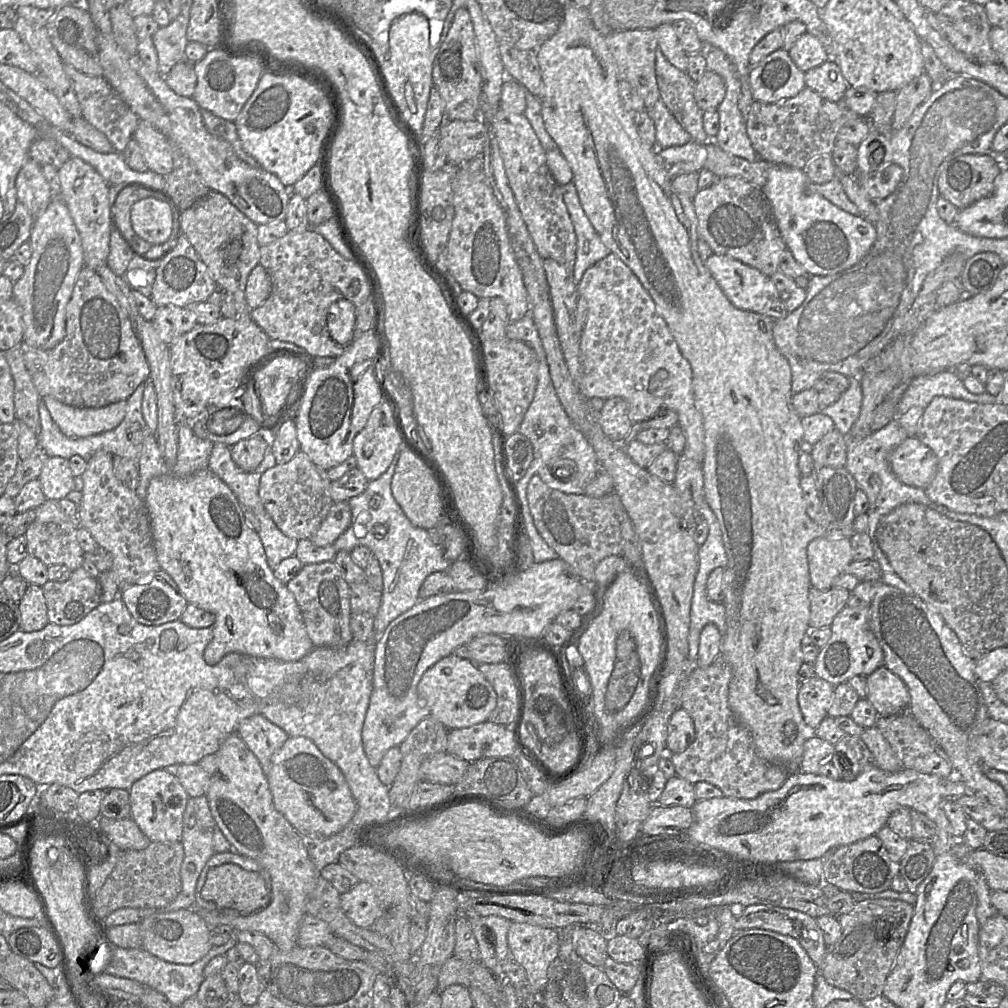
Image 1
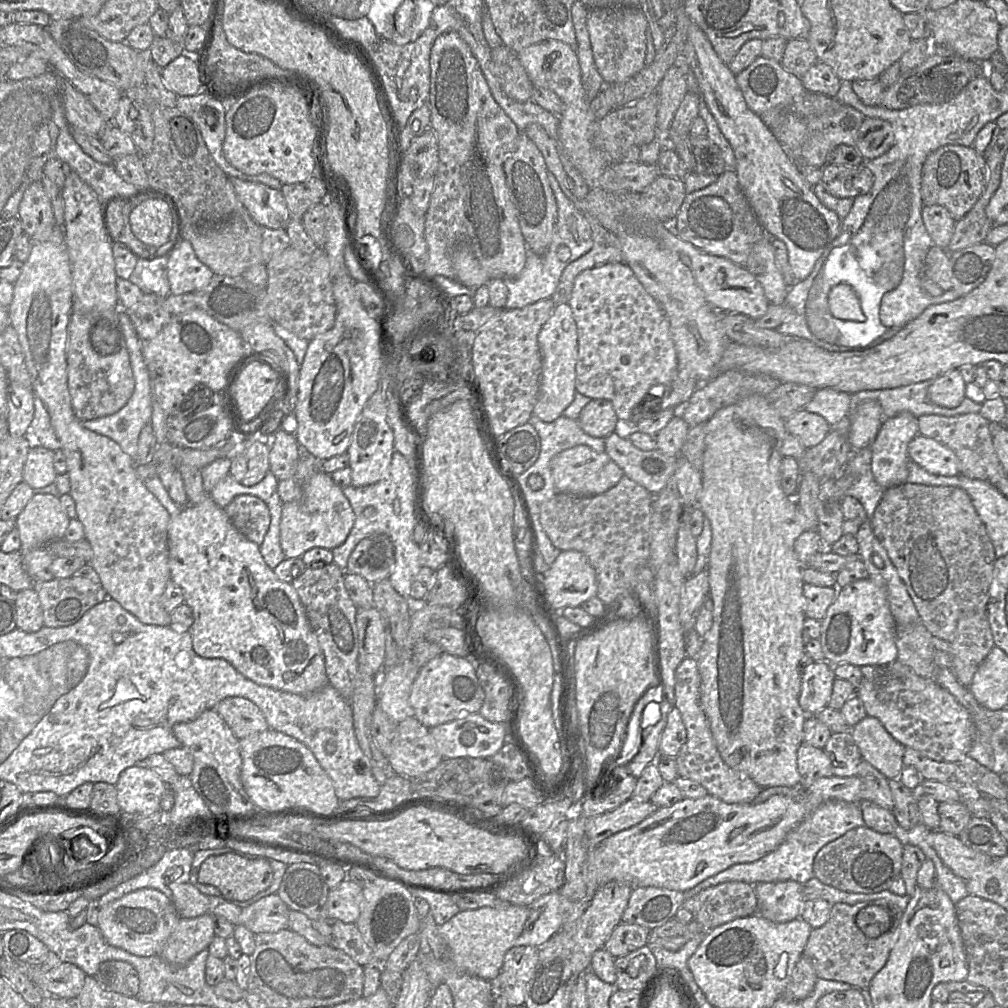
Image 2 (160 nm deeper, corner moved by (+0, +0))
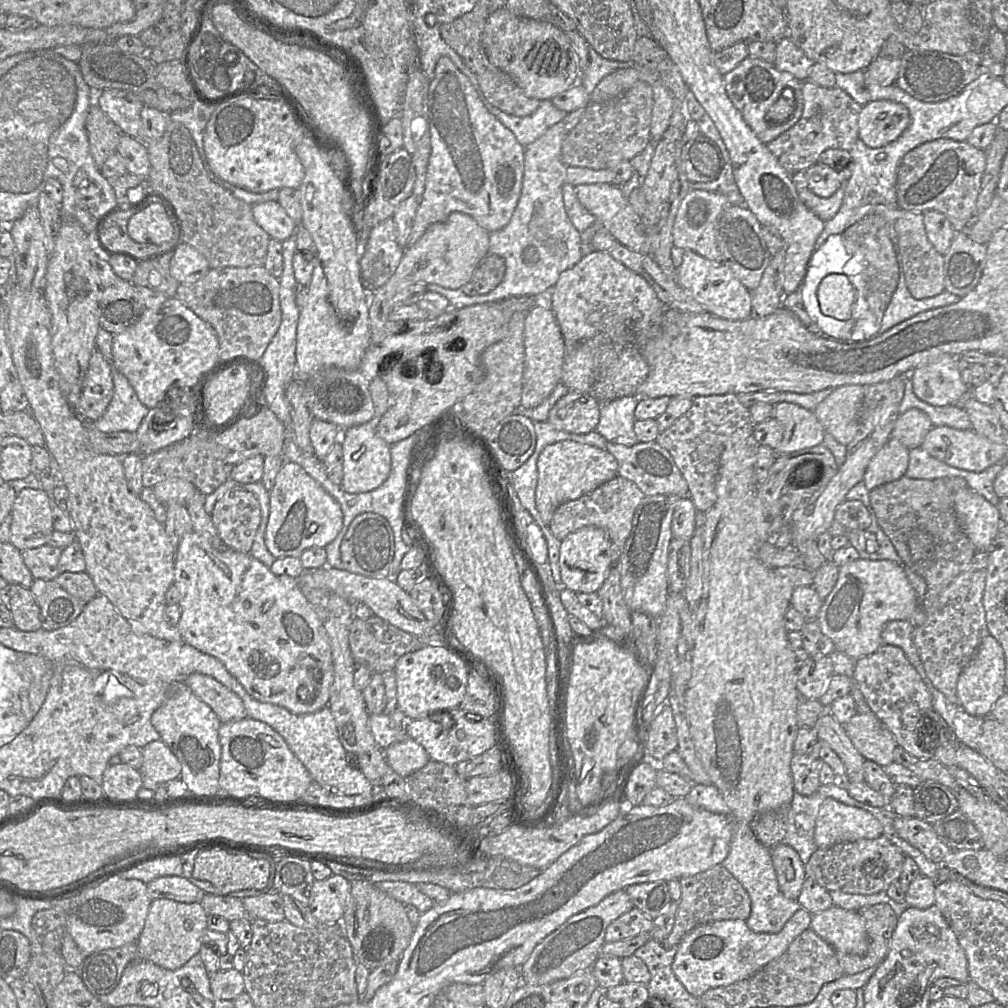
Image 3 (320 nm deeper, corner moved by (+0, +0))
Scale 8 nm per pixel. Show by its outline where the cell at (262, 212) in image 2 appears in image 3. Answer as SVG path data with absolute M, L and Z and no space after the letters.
M278 201L258 203L251 209L255 222L270 238L283 242L295 234L297 225Z

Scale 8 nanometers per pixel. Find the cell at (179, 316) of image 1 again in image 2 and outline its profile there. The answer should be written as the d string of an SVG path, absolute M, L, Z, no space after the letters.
M144 293L139 302L125 312L142 341L155 338L172 317L166 299L155 294Z

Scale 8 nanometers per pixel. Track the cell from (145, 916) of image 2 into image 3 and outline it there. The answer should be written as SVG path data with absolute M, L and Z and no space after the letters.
M119 875L80 889L68 897L72 897L72 902L65 927L86 954L137 942L152 902L147 884L139 880L125 880Z

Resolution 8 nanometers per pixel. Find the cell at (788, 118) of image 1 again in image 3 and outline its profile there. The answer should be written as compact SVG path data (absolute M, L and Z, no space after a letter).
M909 51L901 57L901 65L895 84L922 102L936 103L959 94L969 83L982 75L1002 78L1005 62L991 57L988 51L972 51L964 55L952 55L939 51Z

